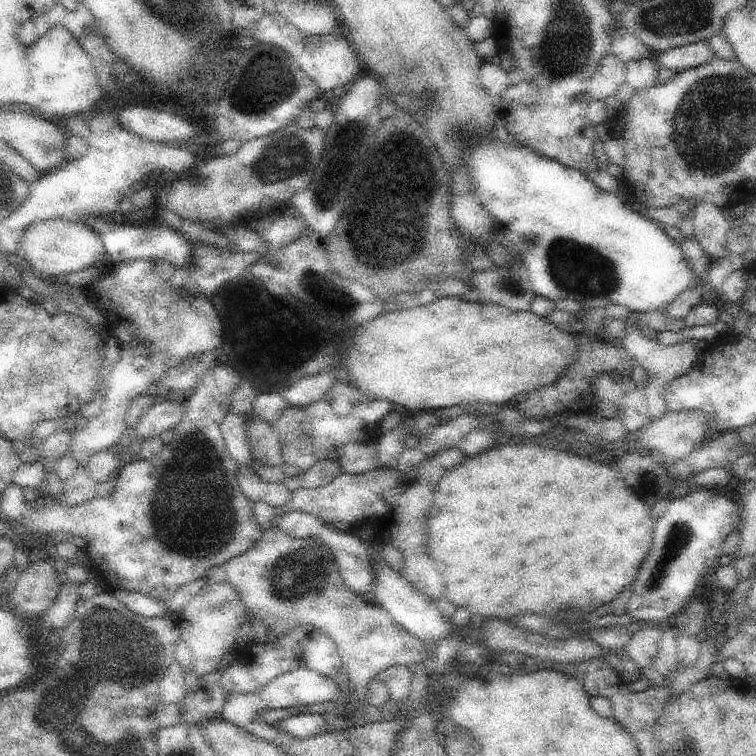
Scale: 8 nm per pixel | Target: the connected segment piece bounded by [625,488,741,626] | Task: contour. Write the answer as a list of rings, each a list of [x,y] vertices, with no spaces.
[[[691,488],[685,498],[669,498],[669,508],[661,518],[655,522],[653,530],[653,544],[649,554],[645,556],[645,562],[641,564],[641,570],[631,586],[631,596],[627,600],[627,616],[631,624],[665,624],[669,616],[679,616],[685,612],[687,604],[699,590],[701,582],[713,576],[719,570],[719,558],[721,558],[721,548],[725,540],[741,528],[741,504],[731,502],[725,498],[723,492],[713,492],[713,490],[699,490]]]

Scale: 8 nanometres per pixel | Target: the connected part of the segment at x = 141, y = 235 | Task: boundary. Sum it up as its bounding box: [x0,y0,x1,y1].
[87,218,191,270]

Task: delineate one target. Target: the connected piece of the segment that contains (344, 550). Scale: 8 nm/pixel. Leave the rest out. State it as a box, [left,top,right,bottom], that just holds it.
[273,510,375,598]

